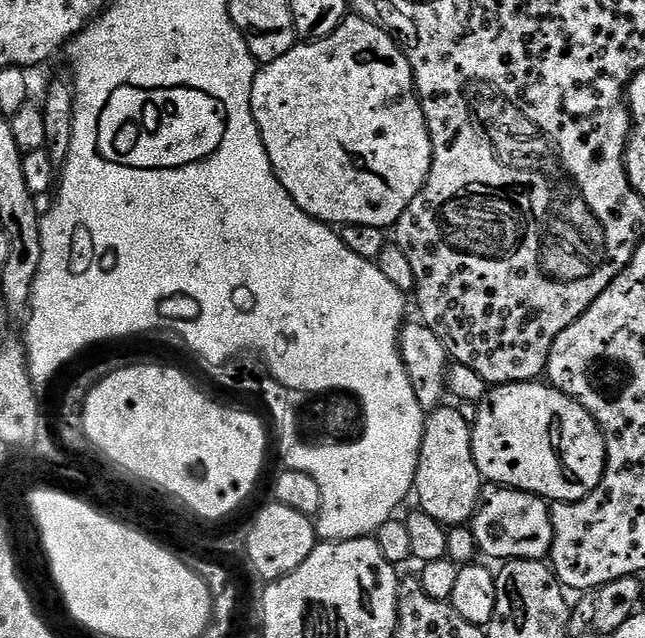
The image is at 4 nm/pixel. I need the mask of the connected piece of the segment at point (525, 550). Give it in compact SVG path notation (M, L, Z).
M485 483L480 489L480 502L476 505L470 527L477 549L492 560L544 560L552 551L552 509L549 501L532 492Z

